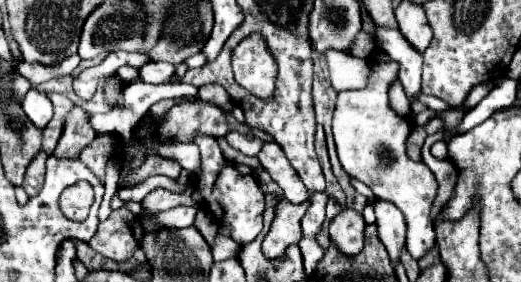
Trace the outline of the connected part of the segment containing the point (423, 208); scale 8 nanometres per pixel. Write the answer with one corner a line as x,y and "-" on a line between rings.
378,50
370,60
368,84
362,90
346,90
338,94
332,130
338,148
338,158
344,170
370,186
376,198
396,204
406,218
406,248
418,260
436,242
436,232
430,222
430,208
438,190
432,170
424,162
414,162
406,154
406,142
412,132
408,118
398,116
388,98
388,88
398,78
398,62
390,60
386,52

